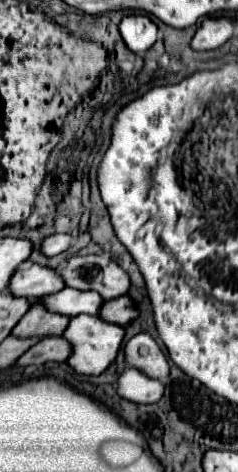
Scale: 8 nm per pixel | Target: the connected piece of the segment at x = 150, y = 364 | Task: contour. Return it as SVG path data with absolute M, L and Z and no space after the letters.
M139 333L127 341L125 361L151 379L165 381L169 375L169 363L149 333Z

